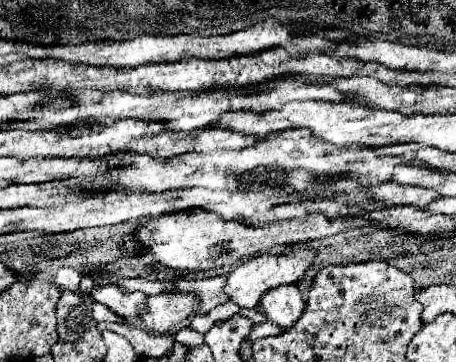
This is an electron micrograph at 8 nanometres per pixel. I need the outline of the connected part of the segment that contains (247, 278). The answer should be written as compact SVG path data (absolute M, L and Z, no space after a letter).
M294 248L288 254L280 254L280 256L272 256L272 254L262 254L256 258L250 258L248 262L244 262L242 266L238 266L232 274L228 274L226 284L224 284L224 294L238 304L240 308L256 308L258 300L262 298L262 294L270 288L282 286L282 284L294 284L312 264L312 252L304 250L304 248Z

